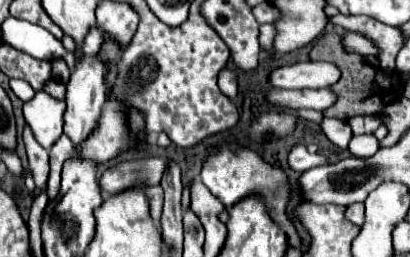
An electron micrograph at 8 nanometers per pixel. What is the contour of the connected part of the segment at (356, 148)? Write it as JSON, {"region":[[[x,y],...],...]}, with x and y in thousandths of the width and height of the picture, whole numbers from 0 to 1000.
{"region":[[[910,521],[868,525],[859,533],[849,588],[863,611],[902,611],[927,580],[927,556]]]}

